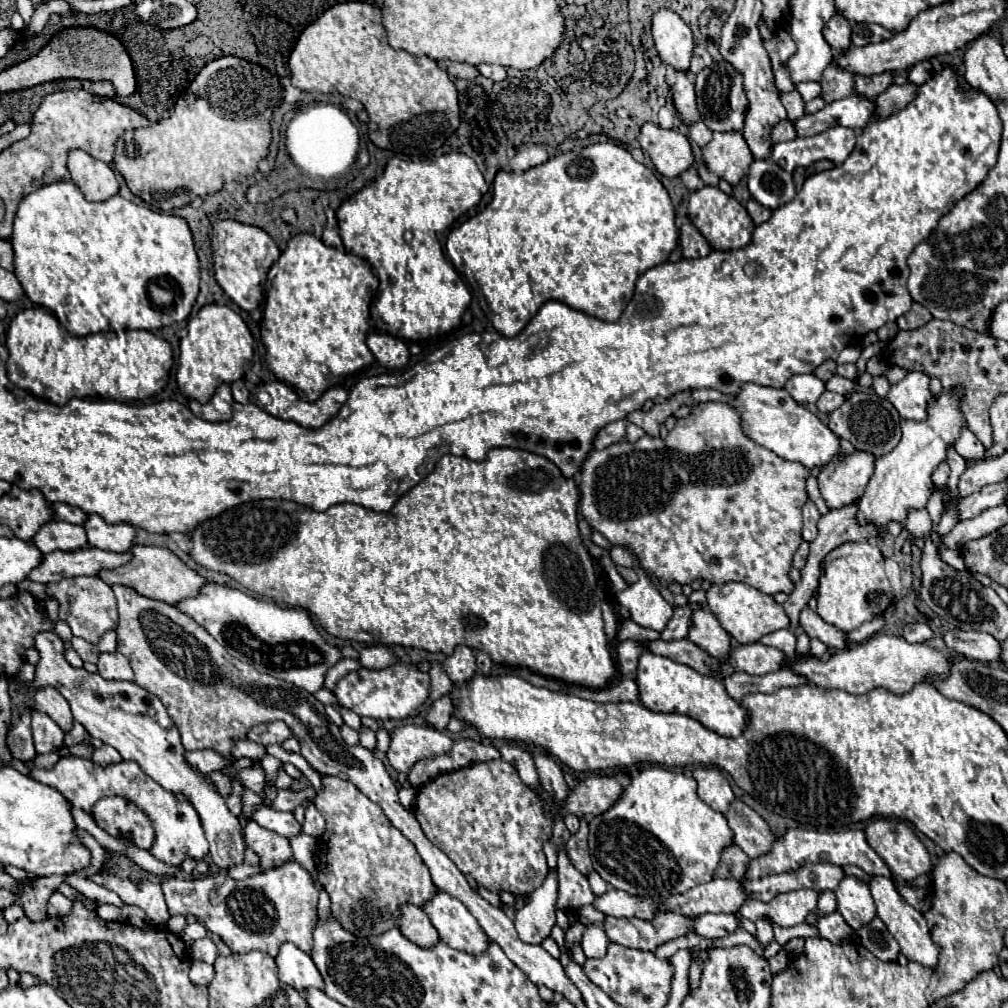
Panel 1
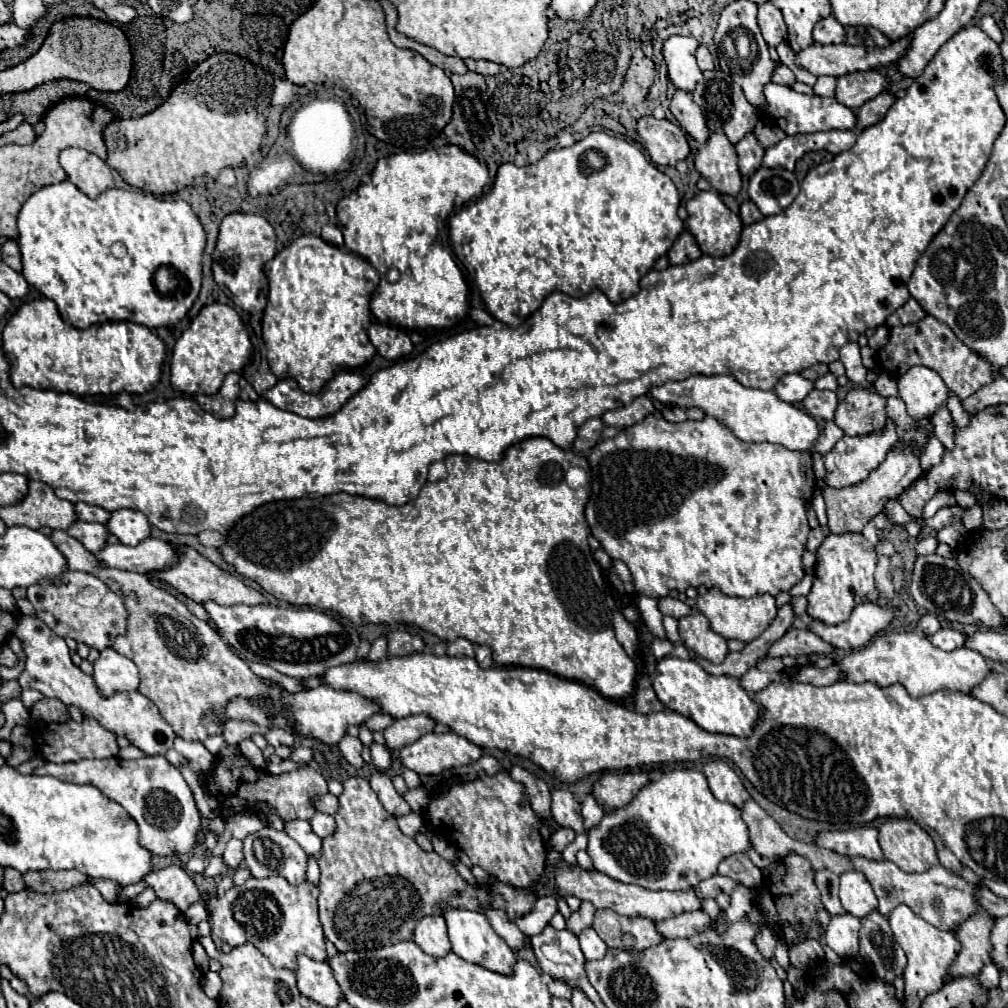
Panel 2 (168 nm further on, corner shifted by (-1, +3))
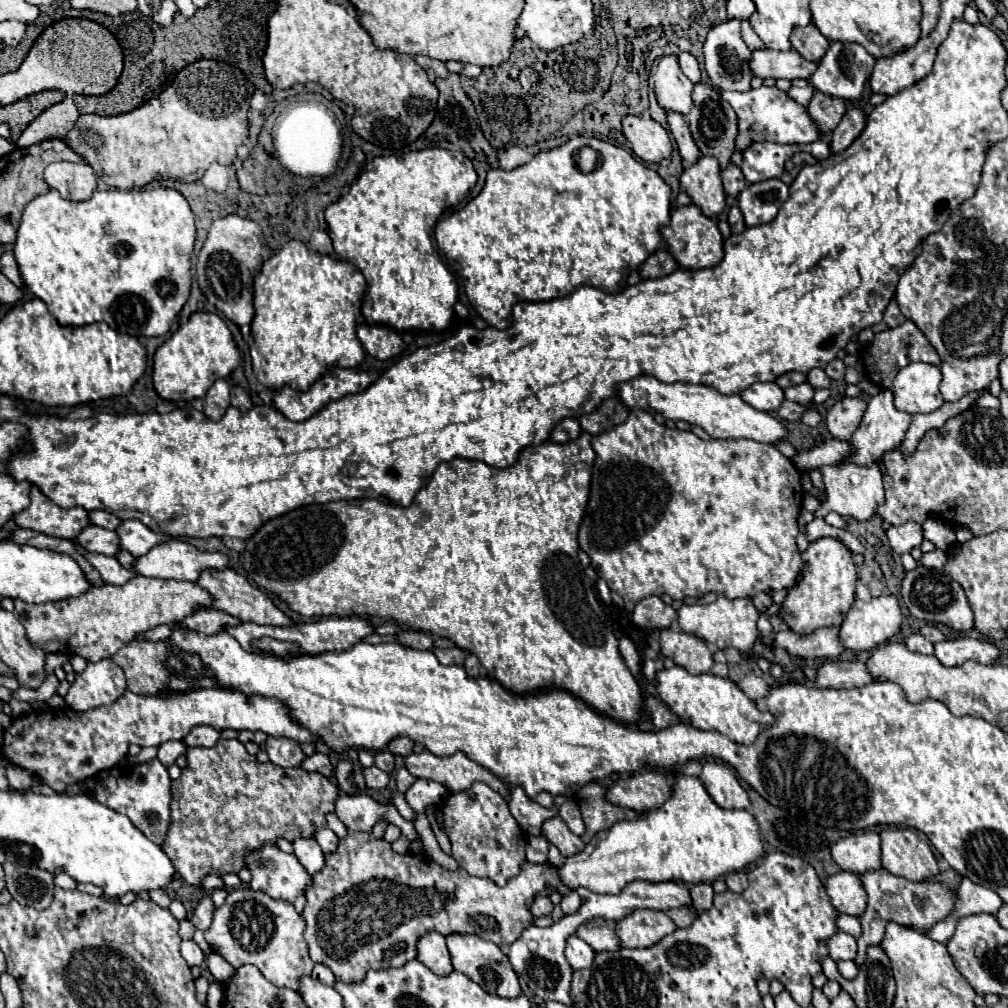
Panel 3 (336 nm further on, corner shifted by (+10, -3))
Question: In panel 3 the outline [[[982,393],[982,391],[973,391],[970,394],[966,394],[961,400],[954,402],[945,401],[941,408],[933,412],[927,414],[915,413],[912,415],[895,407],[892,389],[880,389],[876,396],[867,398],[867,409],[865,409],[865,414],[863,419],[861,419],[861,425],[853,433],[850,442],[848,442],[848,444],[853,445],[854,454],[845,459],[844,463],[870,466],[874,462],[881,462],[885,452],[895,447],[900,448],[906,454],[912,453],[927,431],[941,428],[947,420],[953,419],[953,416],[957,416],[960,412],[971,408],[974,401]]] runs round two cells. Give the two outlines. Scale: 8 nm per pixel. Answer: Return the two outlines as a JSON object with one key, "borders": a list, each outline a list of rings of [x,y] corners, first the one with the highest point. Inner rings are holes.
{"borders":[[[[880,389],[876,396],[867,398],[868,404],[865,409],[861,425],[853,433],[848,444],[853,445],[854,454],[845,459],[844,463],[854,463],[858,466],[870,466],[874,462],[881,462],[885,452],[900,446],[905,438],[912,414],[895,407],[892,389]]],[[[973,391],[970,394],[966,394],[961,400],[954,402],[945,401],[941,408],[933,412],[913,414],[909,428],[905,433],[905,438],[898,448],[906,452],[906,454],[912,453],[915,447],[917,447],[917,444],[919,444],[919,440],[923,438],[927,431],[941,428],[947,420],[953,419],[953,416],[957,416],[960,412],[971,408],[974,401],[977,400],[982,393],[982,391]]]]}

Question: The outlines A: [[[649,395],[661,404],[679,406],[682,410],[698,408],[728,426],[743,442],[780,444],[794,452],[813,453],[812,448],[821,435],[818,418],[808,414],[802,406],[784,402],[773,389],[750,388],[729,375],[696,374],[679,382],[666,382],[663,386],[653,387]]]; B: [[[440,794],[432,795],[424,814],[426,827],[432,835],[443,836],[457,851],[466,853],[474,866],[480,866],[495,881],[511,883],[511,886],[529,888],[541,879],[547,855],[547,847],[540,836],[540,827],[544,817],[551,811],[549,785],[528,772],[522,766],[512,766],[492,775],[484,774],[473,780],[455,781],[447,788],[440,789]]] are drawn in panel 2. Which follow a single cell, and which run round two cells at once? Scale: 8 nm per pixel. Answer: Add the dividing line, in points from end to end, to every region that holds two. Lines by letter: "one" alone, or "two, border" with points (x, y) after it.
A: one
B: two, border (506, 770), (525, 787), (525, 795), (530, 802), (531, 808), (541, 820)

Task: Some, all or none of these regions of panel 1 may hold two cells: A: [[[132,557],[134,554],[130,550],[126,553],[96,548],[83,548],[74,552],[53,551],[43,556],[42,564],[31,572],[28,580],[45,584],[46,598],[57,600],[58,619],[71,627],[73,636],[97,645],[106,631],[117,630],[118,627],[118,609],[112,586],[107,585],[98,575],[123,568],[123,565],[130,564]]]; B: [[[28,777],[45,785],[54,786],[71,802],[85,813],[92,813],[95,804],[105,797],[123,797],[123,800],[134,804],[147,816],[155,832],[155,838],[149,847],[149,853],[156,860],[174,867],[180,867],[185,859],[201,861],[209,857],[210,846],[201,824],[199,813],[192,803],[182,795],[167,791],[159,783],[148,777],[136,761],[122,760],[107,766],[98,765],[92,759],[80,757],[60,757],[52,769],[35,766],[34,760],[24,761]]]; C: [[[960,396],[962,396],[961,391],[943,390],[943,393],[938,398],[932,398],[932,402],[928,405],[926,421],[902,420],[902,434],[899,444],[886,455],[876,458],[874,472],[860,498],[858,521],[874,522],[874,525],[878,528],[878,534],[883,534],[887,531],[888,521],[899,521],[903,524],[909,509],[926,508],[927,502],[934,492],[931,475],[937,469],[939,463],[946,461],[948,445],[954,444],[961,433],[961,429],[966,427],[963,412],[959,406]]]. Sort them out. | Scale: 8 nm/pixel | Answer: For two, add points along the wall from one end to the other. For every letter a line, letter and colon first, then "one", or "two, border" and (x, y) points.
A: two, border (97, 577), (91, 575), (68, 576), (45, 584)
B: one
C: one

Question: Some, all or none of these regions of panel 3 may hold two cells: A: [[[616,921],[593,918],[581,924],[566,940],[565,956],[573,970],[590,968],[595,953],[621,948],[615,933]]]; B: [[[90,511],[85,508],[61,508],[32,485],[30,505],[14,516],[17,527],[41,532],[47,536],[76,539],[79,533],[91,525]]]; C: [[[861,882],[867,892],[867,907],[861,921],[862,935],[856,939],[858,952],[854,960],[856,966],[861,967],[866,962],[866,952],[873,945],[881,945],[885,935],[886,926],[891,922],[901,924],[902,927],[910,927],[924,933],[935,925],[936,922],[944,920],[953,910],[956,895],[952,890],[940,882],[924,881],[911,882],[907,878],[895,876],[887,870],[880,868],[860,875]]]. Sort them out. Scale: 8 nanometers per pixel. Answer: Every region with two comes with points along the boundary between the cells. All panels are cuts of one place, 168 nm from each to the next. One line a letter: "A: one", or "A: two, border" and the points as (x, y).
A: two, border (575, 935), (580, 937), (595, 952)
B: one
C: one

